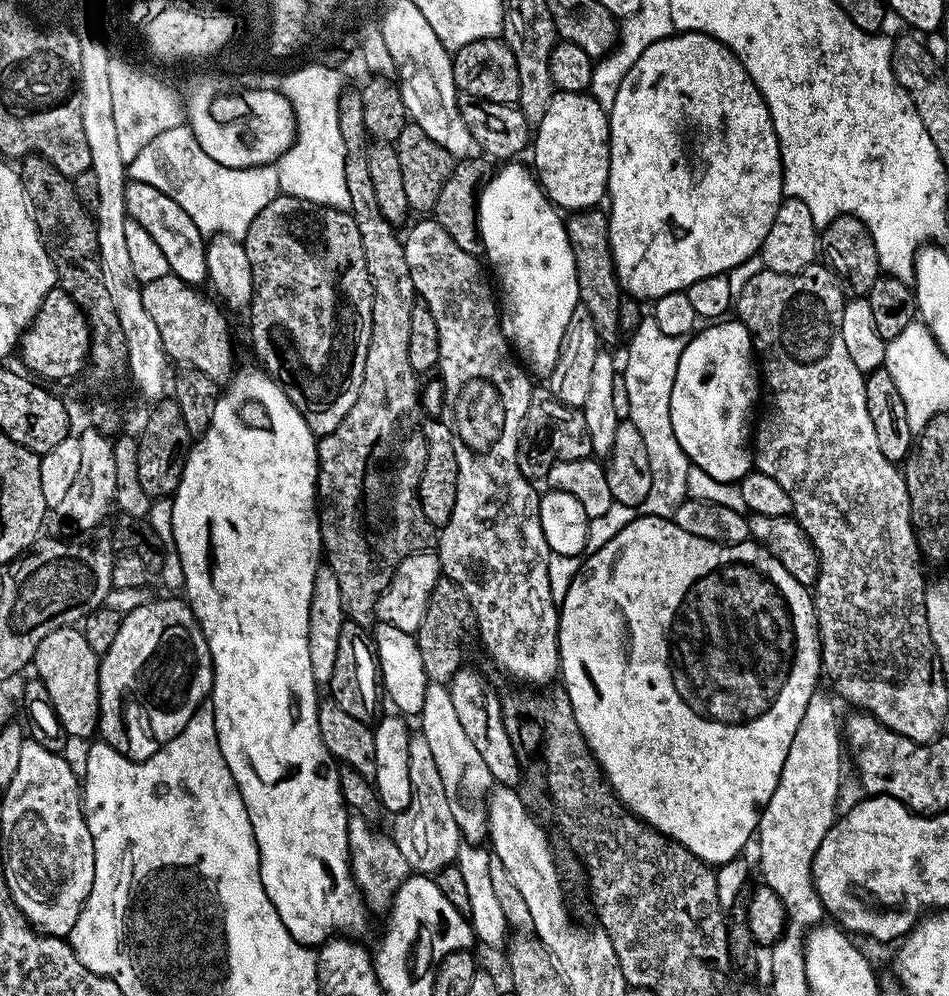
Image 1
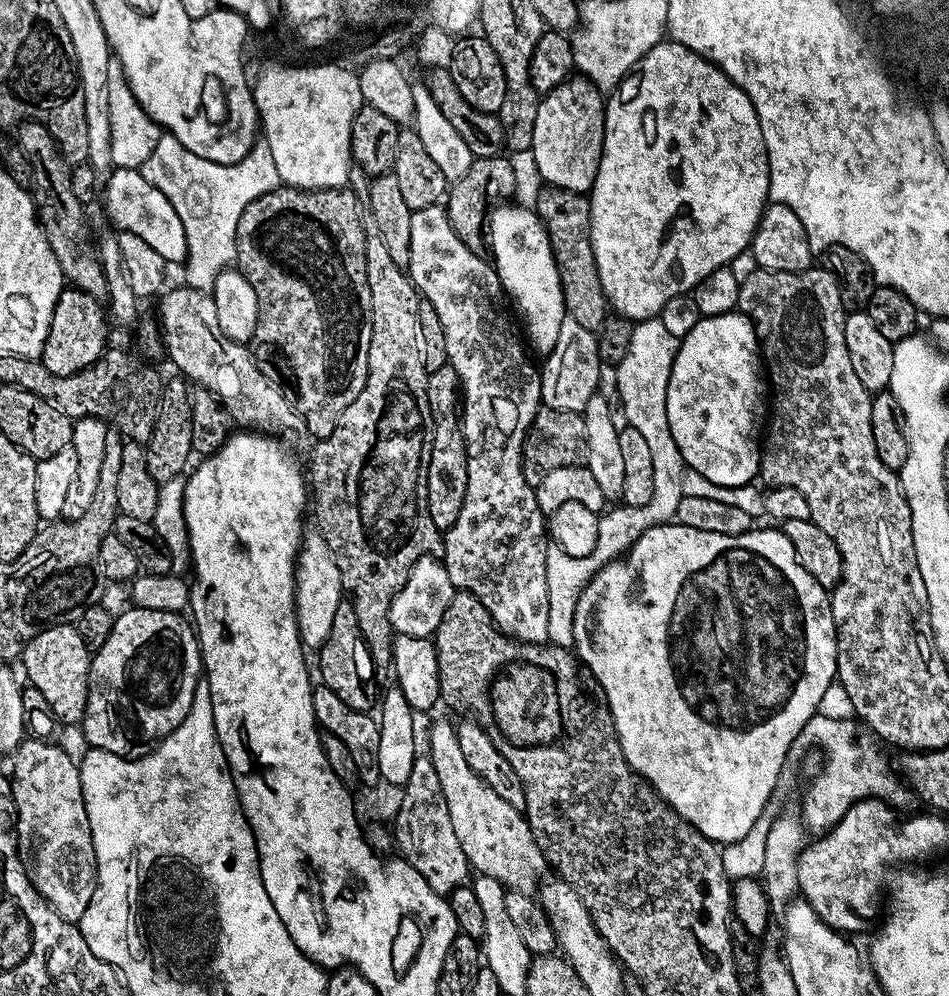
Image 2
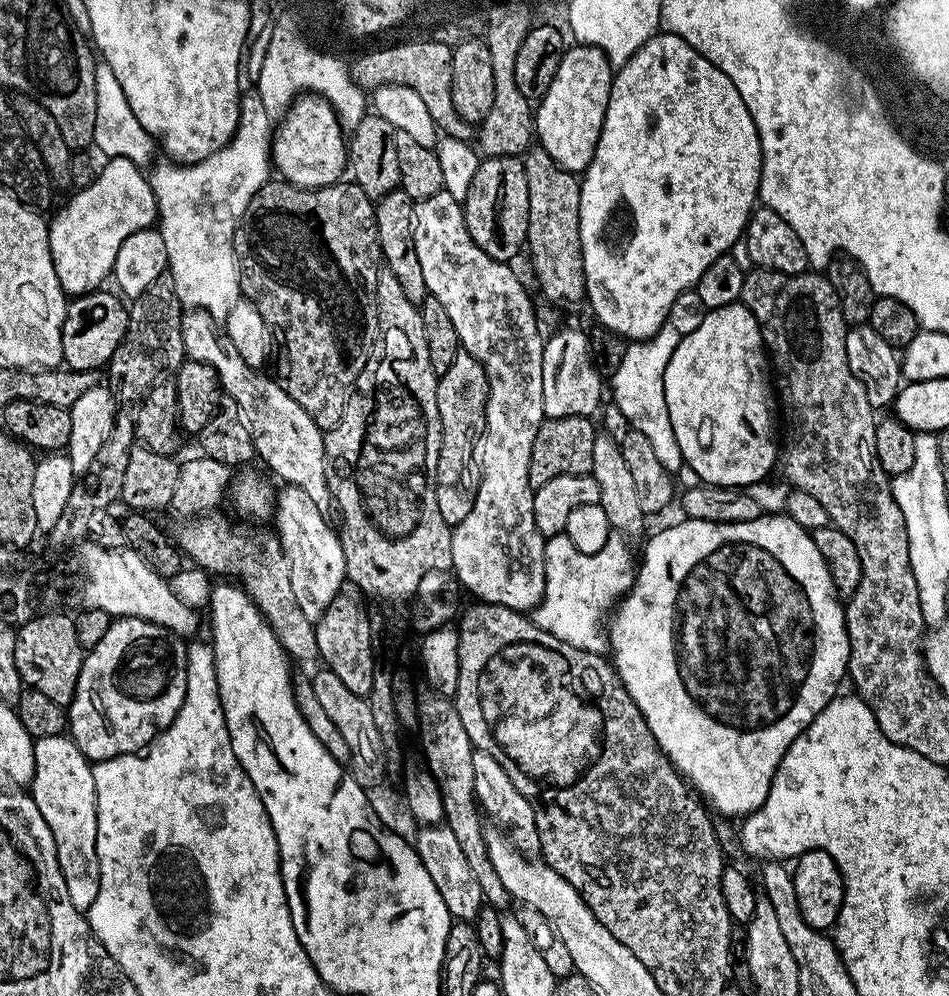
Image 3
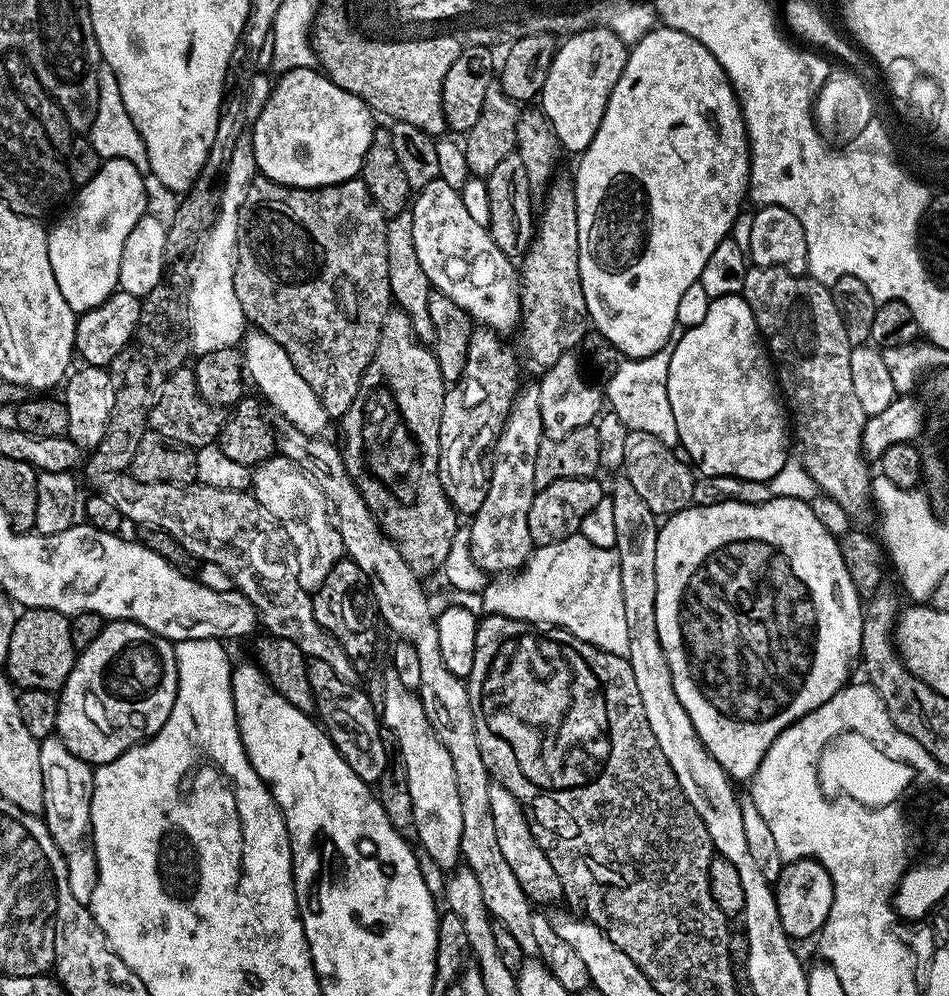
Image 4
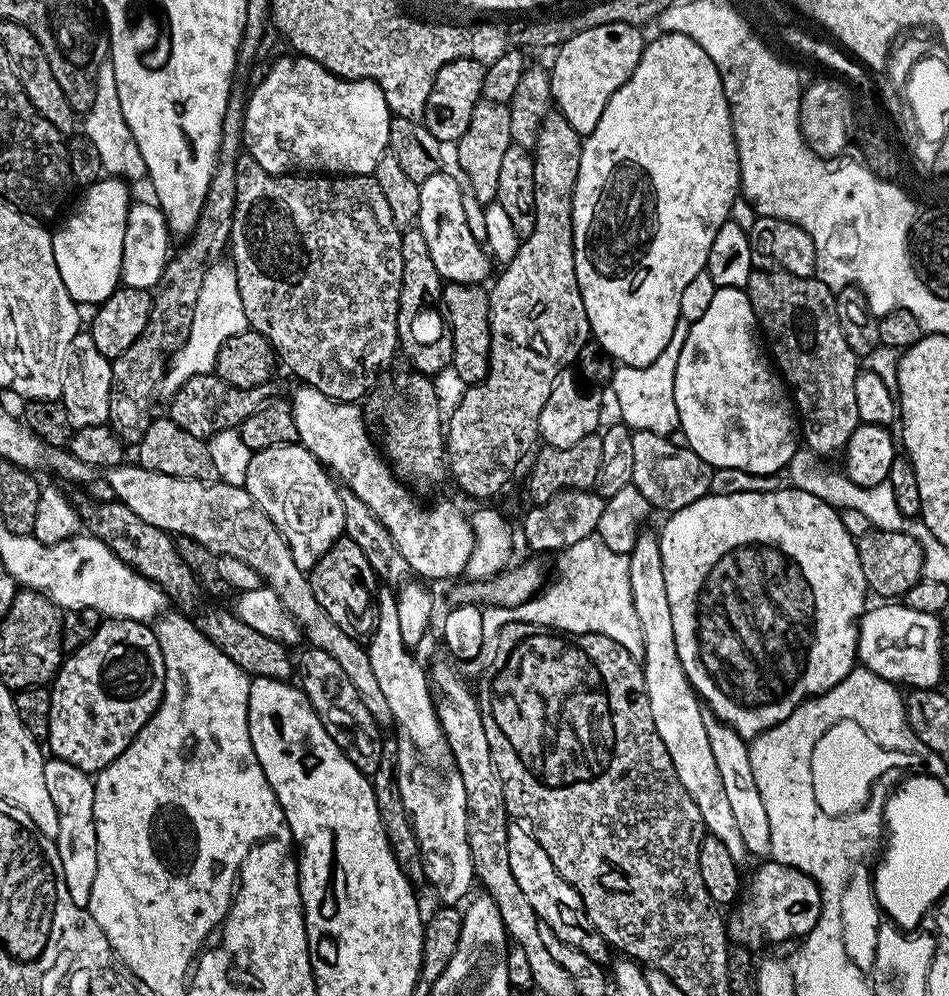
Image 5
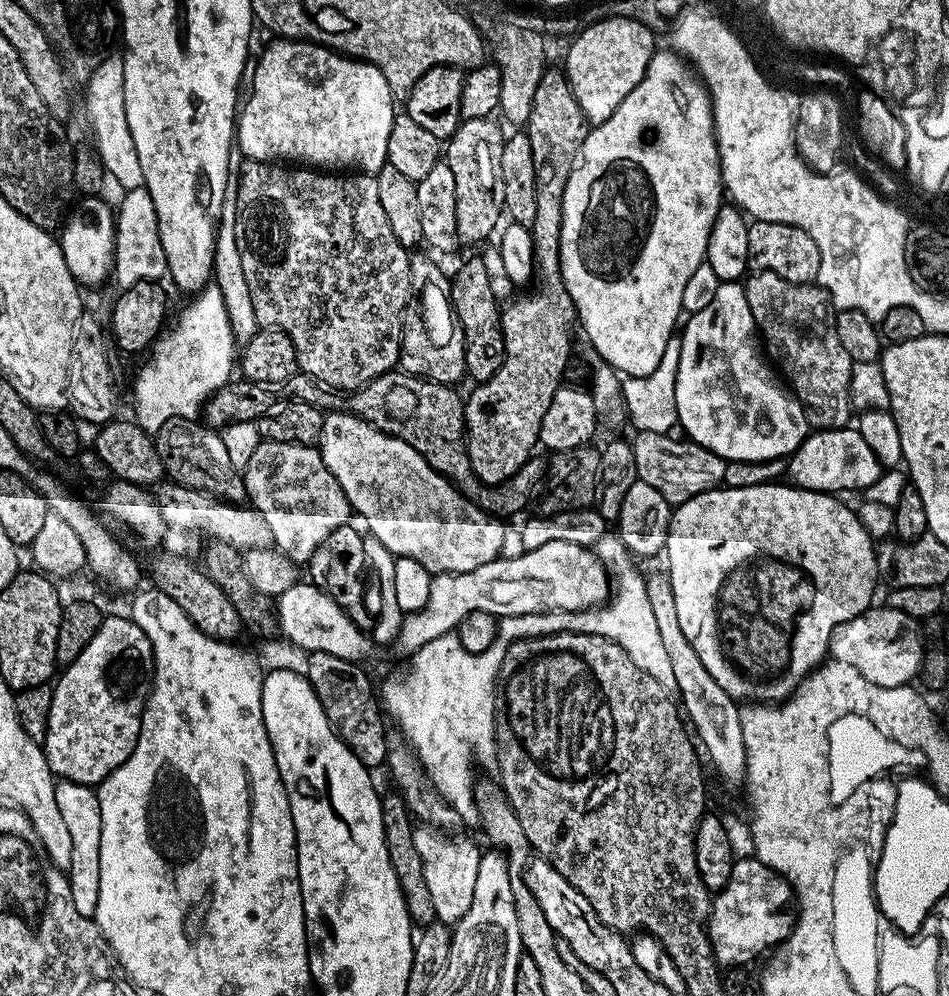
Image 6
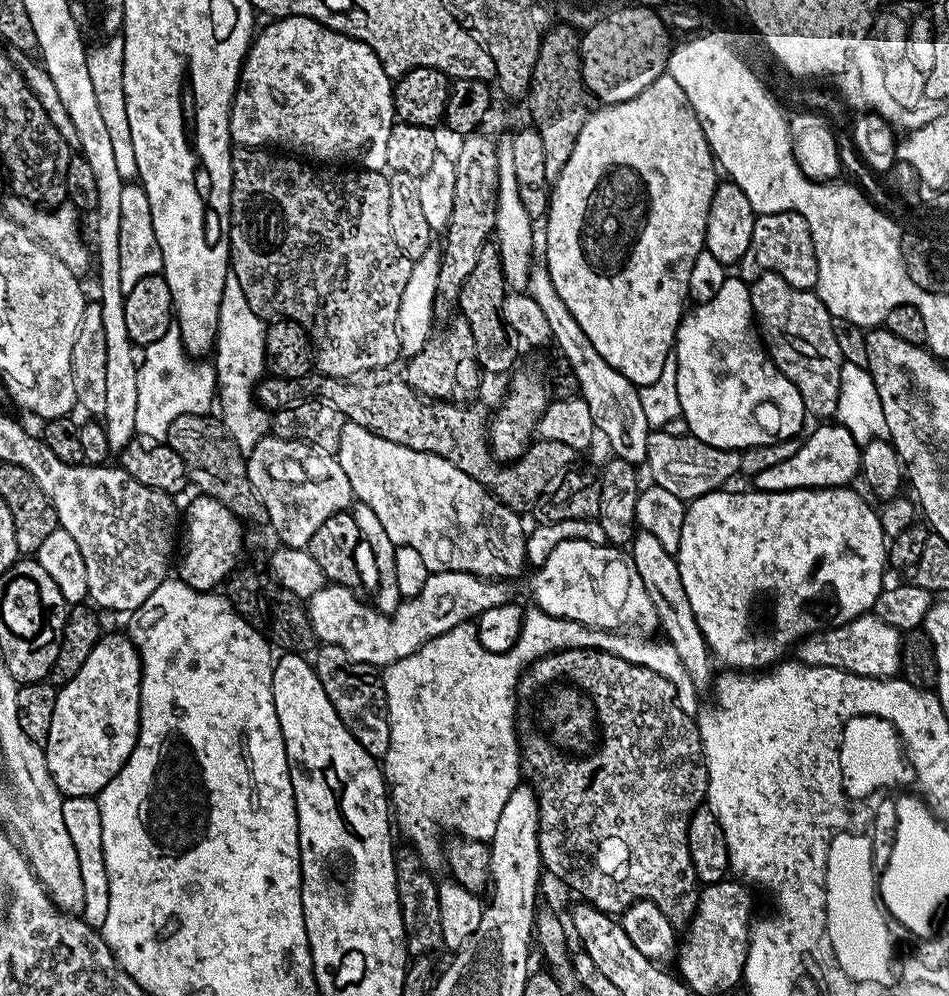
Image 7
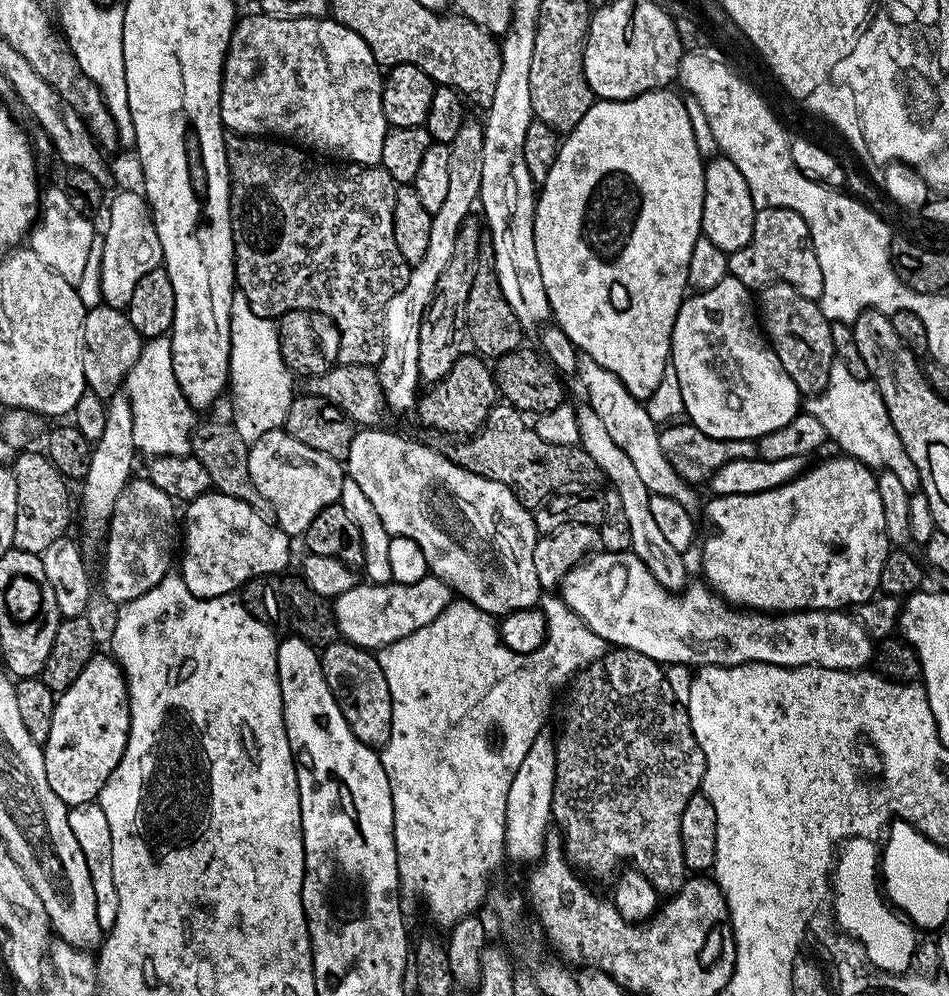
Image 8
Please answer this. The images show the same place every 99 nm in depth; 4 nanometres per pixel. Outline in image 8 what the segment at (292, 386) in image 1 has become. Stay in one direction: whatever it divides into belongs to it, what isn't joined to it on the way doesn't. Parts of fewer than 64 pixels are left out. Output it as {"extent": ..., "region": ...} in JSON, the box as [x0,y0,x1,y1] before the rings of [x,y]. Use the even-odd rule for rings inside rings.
{"extent":[224,135,410,365],"region":[[[229,135],[224,141],[226,162],[228,163],[228,182],[230,191],[228,201],[232,211],[232,241],[234,242],[234,262],[236,263],[236,287],[250,302],[250,310],[254,314],[269,318],[279,318],[290,310],[310,310],[321,312],[323,316],[331,318],[340,333],[341,364],[371,364],[379,365],[384,353],[384,311],[394,298],[406,286],[410,265],[398,250],[398,242],[394,242],[394,202],[396,201],[397,184],[386,174],[386,170],[379,166],[341,166],[323,164],[315,160],[303,147],[292,142],[281,142],[276,138],[263,136]]]}

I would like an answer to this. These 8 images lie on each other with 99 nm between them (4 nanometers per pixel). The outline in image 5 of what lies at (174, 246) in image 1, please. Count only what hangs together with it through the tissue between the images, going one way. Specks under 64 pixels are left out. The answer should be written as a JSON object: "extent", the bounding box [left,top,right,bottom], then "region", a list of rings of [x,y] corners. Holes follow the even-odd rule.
{"extent":[52,178,134,306],"region":[[[101,178],[83,189],[84,197],[76,204],[76,209],[68,216],[64,228],[52,232],[54,246],[54,262],[58,266],[58,274],[62,274],[62,286],[70,294],[77,306],[105,304],[110,295],[108,279],[119,277],[122,266],[122,242],[126,238],[126,218],[128,205],[133,203],[134,196],[128,193],[129,185],[119,178]]]}

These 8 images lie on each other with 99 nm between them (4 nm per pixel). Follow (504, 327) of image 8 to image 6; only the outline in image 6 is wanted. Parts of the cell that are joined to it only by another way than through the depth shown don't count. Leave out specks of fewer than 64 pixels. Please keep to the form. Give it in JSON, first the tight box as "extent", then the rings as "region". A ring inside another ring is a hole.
{"extent":[450,258,504,382],"region":[[[480,258],[468,260],[456,272],[456,277],[450,283],[452,308],[456,312],[458,322],[462,326],[464,335],[464,349],[466,350],[465,373],[473,376],[476,382],[483,382],[494,378],[504,361],[504,335],[500,325],[501,305],[490,290],[489,275],[486,266]]]}

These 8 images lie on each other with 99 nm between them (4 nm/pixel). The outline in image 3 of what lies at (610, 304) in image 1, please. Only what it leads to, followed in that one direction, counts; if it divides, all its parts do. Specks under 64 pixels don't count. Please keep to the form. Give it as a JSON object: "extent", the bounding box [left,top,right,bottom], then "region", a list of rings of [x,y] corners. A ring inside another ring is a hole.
{"extent":[523,147,588,312],"region":[[[529,147],[523,153],[526,170],[526,191],[530,194],[530,218],[528,219],[527,255],[532,255],[532,268],[540,282],[540,292],[556,308],[565,308],[568,312],[576,312],[586,304],[588,290],[584,277],[582,262],[582,238],[580,237],[580,180],[577,173],[567,172],[544,148]]]}

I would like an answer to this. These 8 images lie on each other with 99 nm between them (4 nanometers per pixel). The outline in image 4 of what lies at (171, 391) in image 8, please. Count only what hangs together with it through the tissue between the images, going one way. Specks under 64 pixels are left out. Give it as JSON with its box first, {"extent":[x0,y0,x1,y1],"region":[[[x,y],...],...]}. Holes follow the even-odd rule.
{"extent":[188,143,258,354],"region":[[[251,143],[237,144],[222,173],[224,189],[218,192],[216,220],[200,237],[194,252],[194,263],[188,281],[188,310],[190,313],[190,348],[203,354],[237,347],[246,335],[246,321],[238,294],[234,294],[234,270],[238,250],[238,214],[246,198],[246,190],[258,175]]]}

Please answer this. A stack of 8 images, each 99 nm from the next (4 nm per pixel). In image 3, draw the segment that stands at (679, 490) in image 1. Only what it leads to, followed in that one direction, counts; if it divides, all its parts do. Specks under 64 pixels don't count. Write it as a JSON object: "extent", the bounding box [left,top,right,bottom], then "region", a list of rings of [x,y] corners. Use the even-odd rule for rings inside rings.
{"extent":[530,323,685,653],"region":[[[668,323],[663,324],[650,339],[629,343],[626,358],[622,358],[622,366],[618,366],[618,370],[610,377],[611,399],[621,408],[622,414],[626,416],[632,428],[646,434],[646,438],[650,438],[650,446],[654,446],[654,454],[657,456],[658,462],[662,462],[662,466],[666,466],[666,470],[673,474],[679,473],[679,468],[683,469],[685,463],[682,458],[682,450],[678,450],[678,438],[674,438],[674,426],[670,426],[670,414],[666,410],[664,375],[670,358],[674,358],[674,350],[678,350],[679,341],[678,330],[674,330],[674,326],[670,326]],[[567,534],[547,537],[544,542],[544,597],[536,605],[530,619],[542,630],[554,634],[554,638],[570,642],[570,646],[587,652],[603,653],[606,648],[604,615],[611,608],[613,611],[617,601],[627,596],[636,579],[637,565],[634,560],[632,564],[632,552],[627,543],[629,541],[623,535],[614,534],[606,546],[602,546],[602,550],[584,554],[578,551],[574,542],[570,542]]]}

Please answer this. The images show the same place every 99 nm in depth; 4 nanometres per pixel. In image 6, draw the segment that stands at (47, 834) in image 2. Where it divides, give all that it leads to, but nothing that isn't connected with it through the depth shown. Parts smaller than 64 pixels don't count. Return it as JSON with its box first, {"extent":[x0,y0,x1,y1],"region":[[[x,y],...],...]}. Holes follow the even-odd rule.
{"extent":[54,780,102,917],"region":[[[60,780],[54,790],[54,802],[62,813],[62,822],[70,833],[70,866],[66,870],[70,898],[74,898],[74,910],[83,916],[95,917],[98,910],[98,878],[102,871],[102,814],[100,797],[95,787]]]}

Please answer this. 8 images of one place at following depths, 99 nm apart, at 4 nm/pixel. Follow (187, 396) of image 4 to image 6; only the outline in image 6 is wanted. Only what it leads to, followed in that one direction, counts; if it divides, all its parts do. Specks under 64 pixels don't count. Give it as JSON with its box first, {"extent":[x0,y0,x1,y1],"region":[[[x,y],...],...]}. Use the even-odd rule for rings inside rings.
{"extent":[202,370,546,518],"region":[[[393,370],[374,378],[369,384],[351,391],[345,402],[340,397],[343,395],[301,372],[292,375],[277,389],[238,378],[228,381],[211,396],[202,409],[202,418],[209,427],[217,430],[238,421],[256,422],[279,405],[280,397],[282,400],[300,400],[328,412],[344,407],[345,411],[372,424],[379,432],[385,432],[387,436],[393,436],[414,446],[414,450],[424,455],[426,462],[435,472],[442,473],[465,498],[474,502],[474,506],[478,506],[483,512],[497,518],[512,516],[527,506],[528,499],[530,504],[537,491],[536,483],[540,479],[540,483],[545,479],[546,464],[544,468],[539,458],[533,458],[501,484],[483,484],[470,466],[464,422],[465,401],[462,396],[460,400],[456,391],[455,387],[435,384],[433,380],[426,380],[419,376],[410,376],[403,370]]]}

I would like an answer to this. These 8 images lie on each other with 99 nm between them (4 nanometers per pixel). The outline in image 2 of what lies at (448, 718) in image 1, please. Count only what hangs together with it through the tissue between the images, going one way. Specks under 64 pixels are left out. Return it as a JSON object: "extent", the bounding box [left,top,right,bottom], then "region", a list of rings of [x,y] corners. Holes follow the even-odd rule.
{"extent":[428,720,546,893],"region":[[[440,720],[429,730],[428,748],[434,769],[441,779],[442,794],[449,807],[454,831],[471,867],[479,875],[493,876],[509,889],[535,893],[540,871],[546,868],[546,861],[532,836],[527,815],[521,809],[510,806],[506,798],[501,798],[470,768],[470,762],[466,762],[462,755],[462,746],[458,746],[453,721]]]}

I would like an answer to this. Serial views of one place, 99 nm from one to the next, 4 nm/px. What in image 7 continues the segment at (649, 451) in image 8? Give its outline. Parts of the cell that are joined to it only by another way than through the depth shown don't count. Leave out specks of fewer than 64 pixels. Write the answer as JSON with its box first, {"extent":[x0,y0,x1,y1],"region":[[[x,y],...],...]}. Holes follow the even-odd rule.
{"extent":[527,263,650,466],"region":[[[533,263],[527,294],[532,296],[539,309],[546,314],[554,344],[560,347],[561,354],[568,359],[567,367],[574,370],[580,387],[578,395],[586,402],[586,406],[590,406],[590,418],[594,418],[597,433],[601,437],[604,435],[605,442],[612,447],[611,455],[635,466],[643,465],[648,458],[650,429],[646,414],[642,411],[637,385],[629,382],[618,370],[614,370],[614,366],[610,366],[610,362],[606,362],[606,358],[602,358],[602,354],[594,350],[590,338],[582,334],[582,326],[574,322],[574,314],[566,310],[566,302],[558,298],[558,290],[554,290],[554,282],[550,282],[547,264]]]}

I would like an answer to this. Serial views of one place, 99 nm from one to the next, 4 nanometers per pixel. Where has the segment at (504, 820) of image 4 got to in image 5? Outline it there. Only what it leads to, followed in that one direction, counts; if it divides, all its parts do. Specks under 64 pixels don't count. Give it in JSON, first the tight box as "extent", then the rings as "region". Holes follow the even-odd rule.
{"extent":[506,823,610,962],"region":[[[509,823],[506,850],[510,858],[510,870],[514,874],[514,882],[518,882],[522,894],[526,894],[530,906],[534,906],[536,917],[541,925],[562,943],[577,948],[579,952],[584,952],[590,958],[601,962],[607,961],[610,946],[584,913],[582,898],[560,877],[554,862],[550,862],[550,854],[546,854],[546,850],[538,846],[532,833],[523,824]]]}

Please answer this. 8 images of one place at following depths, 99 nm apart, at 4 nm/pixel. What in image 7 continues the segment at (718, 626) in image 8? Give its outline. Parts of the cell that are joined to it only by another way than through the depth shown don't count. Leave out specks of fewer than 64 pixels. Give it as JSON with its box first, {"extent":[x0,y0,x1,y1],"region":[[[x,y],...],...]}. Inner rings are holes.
{"extent":[532,540,902,678],"region":[[[563,540],[554,546],[554,550],[550,550],[550,558],[546,558],[546,562],[539,564],[533,572],[536,573],[532,576],[532,600],[539,611],[573,620],[587,628],[600,628],[604,632],[639,630],[652,634],[657,631],[654,602],[650,602],[650,594],[646,594],[646,586],[642,586],[638,566],[634,566],[631,555],[623,547],[585,540]],[[874,614],[856,616],[845,624],[829,626],[819,632],[810,632],[795,645],[799,663],[810,666],[840,668],[855,676],[892,678],[900,672],[902,634],[894,626],[886,626]]]}

